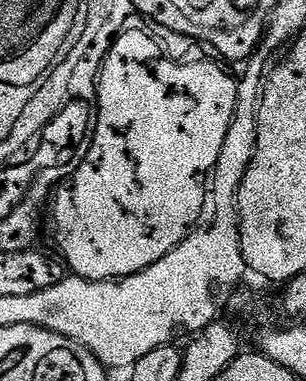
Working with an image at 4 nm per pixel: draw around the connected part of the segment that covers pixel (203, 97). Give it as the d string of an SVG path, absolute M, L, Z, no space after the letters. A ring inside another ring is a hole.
M135 33L129 37L123 37L122 42L113 43L106 61L98 75L96 90L98 90L98 102L96 101L96 117L101 120L101 129L91 142L91 151L88 158L79 166L76 177L65 180L59 185L58 193L53 195L54 202L54 226L58 229L57 249L62 253L68 253L70 257L69 273L76 278L83 278L89 282L113 282L119 278L127 278L140 271L146 270L170 251L180 245L190 231L201 221L202 213L208 201L208 181L218 160L222 155L224 142L229 134L230 126L234 124L234 116L240 105L239 83L226 70L221 70L214 62L190 62L187 66L181 66L170 58L162 58L162 50L154 43L151 35L138 37Z

